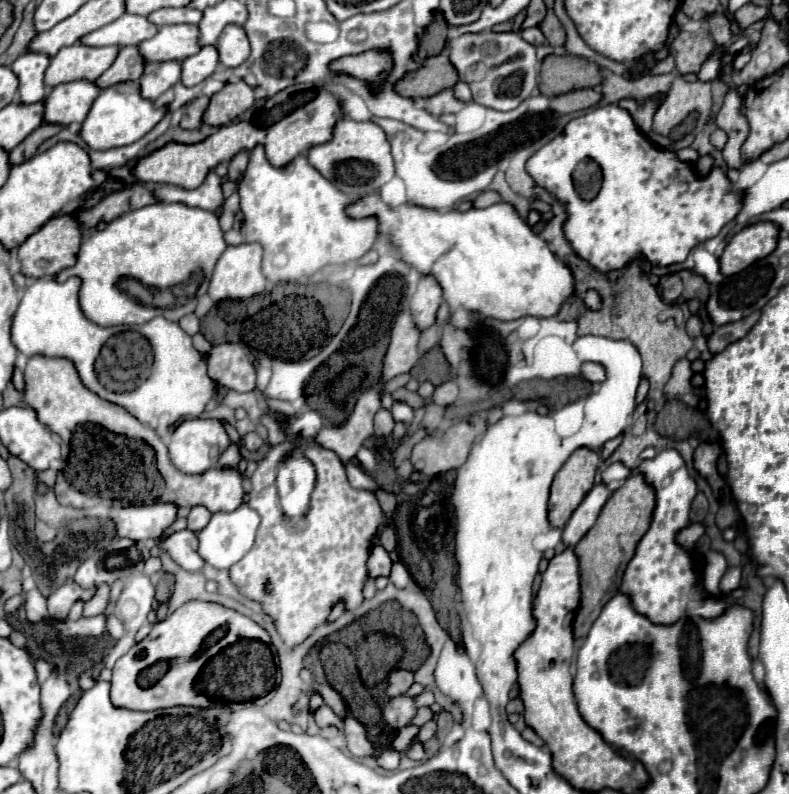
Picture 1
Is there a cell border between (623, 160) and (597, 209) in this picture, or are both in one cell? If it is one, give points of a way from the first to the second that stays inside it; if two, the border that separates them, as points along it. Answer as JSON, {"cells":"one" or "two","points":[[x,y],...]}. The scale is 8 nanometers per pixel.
{"cells":"one","points":[[615,184]]}

